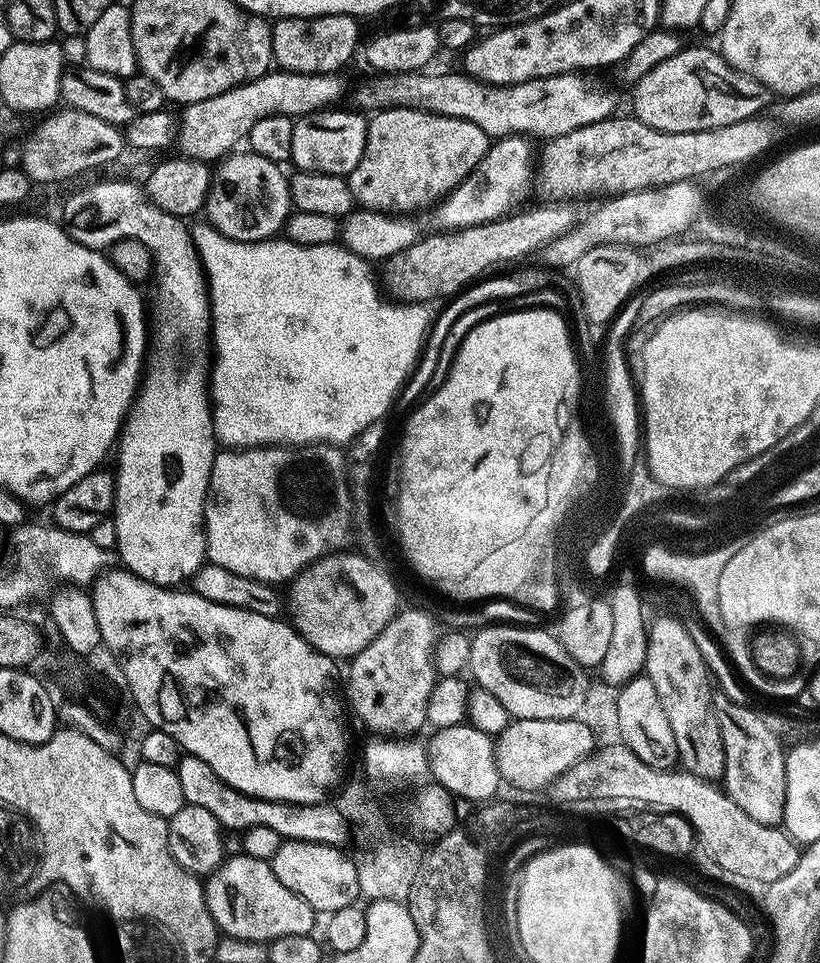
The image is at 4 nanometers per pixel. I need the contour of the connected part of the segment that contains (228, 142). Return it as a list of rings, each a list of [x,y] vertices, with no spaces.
[[[269,70],[266,75],[259,76],[249,84],[240,84],[236,88],[226,90],[214,98],[206,98],[202,102],[183,105],[179,109],[184,121],[178,124],[178,140],[180,148],[189,160],[213,162],[221,156],[227,157],[237,147],[236,143],[247,141],[248,132],[254,122],[262,122],[262,118],[271,116],[291,116],[299,118],[311,112],[327,109],[340,92],[339,77],[334,74],[323,76],[307,76],[301,72],[285,72]]]

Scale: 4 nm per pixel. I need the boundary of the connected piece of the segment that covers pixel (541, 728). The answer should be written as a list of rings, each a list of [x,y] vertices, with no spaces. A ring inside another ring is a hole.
[[[578,718],[570,720],[518,720],[513,719],[495,737],[496,766],[500,779],[513,789],[543,784],[549,776],[567,767],[576,757],[585,757],[597,747],[597,737]]]

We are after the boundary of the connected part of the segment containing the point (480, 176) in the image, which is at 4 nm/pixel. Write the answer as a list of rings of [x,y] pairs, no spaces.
[[[505,136],[497,139],[495,143],[489,147],[488,153],[478,162],[478,166],[474,169],[465,180],[456,187],[439,207],[440,220],[444,226],[451,226],[453,229],[475,228],[478,224],[485,224],[488,220],[501,219],[509,211],[507,210],[514,192],[521,188],[522,184],[530,178],[530,164],[528,168],[528,159],[533,159],[534,152],[528,149],[529,141],[522,136]]]

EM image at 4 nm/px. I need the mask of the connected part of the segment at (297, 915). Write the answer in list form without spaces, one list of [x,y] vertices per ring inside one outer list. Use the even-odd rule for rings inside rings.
[[[238,854],[238,856],[229,855],[227,859],[221,863],[220,867],[215,872],[211,873],[207,877],[206,883],[204,884],[204,897],[208,903],[208,909],[213,918],[216,919],[216,926],[220,929],[221,933],[225,937],[234,940],[255,940],[257,942],[271,942],[276,939],[285,938],[286,935],[309,935],[313,931],[311,929],[315,926],[316,920],[318,920],[318,914],[313,908],[302,898],[298,898],[298,894],[294,894],[294,890],[286,890],[286,886],[282,886],[282,882],[278,882],[277,876],[274,874],[271,863],[262,858],[250,857],[245,854]]]

